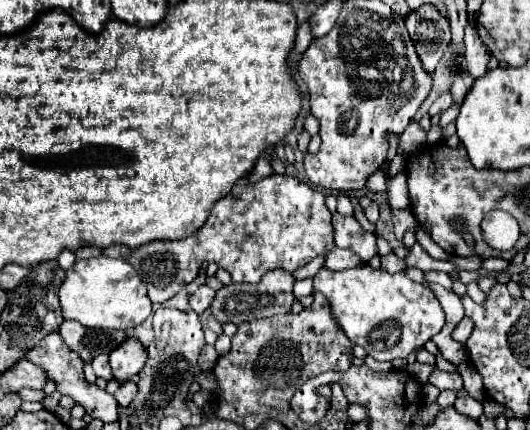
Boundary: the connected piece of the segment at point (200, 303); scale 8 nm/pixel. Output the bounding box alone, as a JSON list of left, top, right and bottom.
[190,286,216,314]

